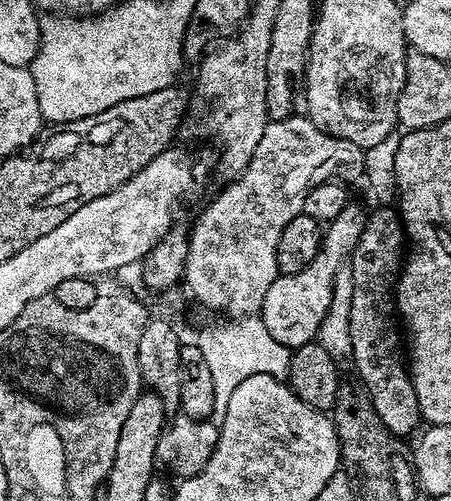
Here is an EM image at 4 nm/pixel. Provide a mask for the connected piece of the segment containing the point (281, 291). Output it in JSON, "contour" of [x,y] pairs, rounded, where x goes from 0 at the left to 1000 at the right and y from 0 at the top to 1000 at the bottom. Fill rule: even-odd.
{"contour":[[[772,409],[723,455],[714,473],[714,493],[701,513],[665,545],[654,549],[619,547],[603,561],[594,585],[585,593],[585,609],[576,623],[581,647],[621,681],[621,689],[639,695],[670,693],[703,671],[710,641],[727,625],[732,607],[743,603],[741,555],[749,539],[761,539],[763,519],[783,503],[794,475],[812,455],[814,423],[800,411]]]}

